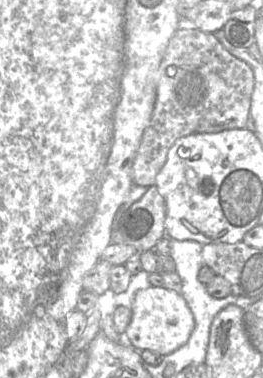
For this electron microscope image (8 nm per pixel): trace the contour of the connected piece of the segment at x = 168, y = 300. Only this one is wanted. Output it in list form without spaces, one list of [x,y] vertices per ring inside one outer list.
[[[144,281],[138,284],[131,301],[132,318],[124,333],[124,343],[138,351],[151,350],[165,356],[189,340],[194,327],[194,315],[185,298],[166,287],[152,287]]]

